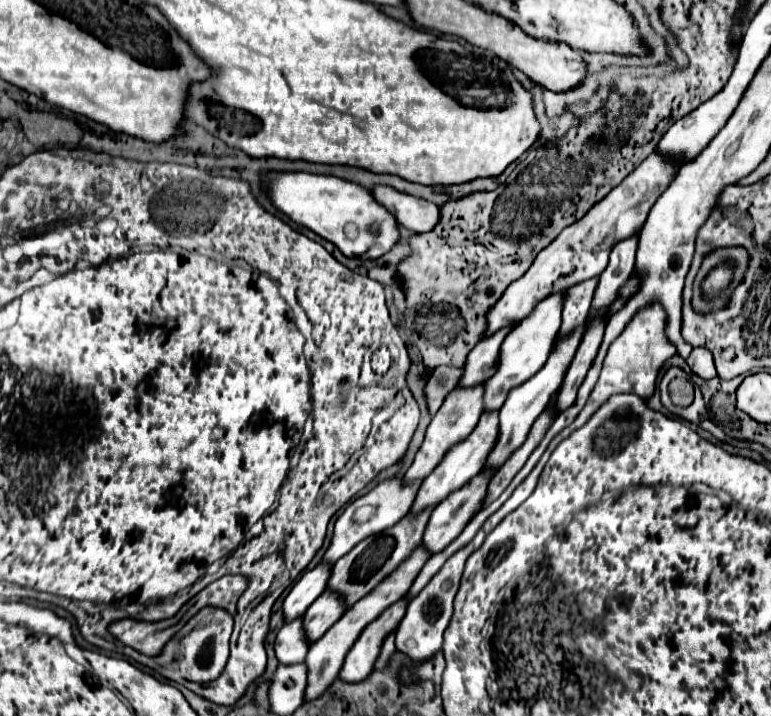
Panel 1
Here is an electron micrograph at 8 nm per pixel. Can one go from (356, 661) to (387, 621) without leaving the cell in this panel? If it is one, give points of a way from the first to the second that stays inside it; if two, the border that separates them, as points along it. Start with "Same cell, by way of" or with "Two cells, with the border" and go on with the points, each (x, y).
Same cell, by way of (372, 645)

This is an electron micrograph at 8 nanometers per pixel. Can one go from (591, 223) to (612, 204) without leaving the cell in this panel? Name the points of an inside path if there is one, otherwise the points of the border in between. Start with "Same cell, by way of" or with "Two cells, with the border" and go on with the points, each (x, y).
Same cell, by way of (601, 214)

